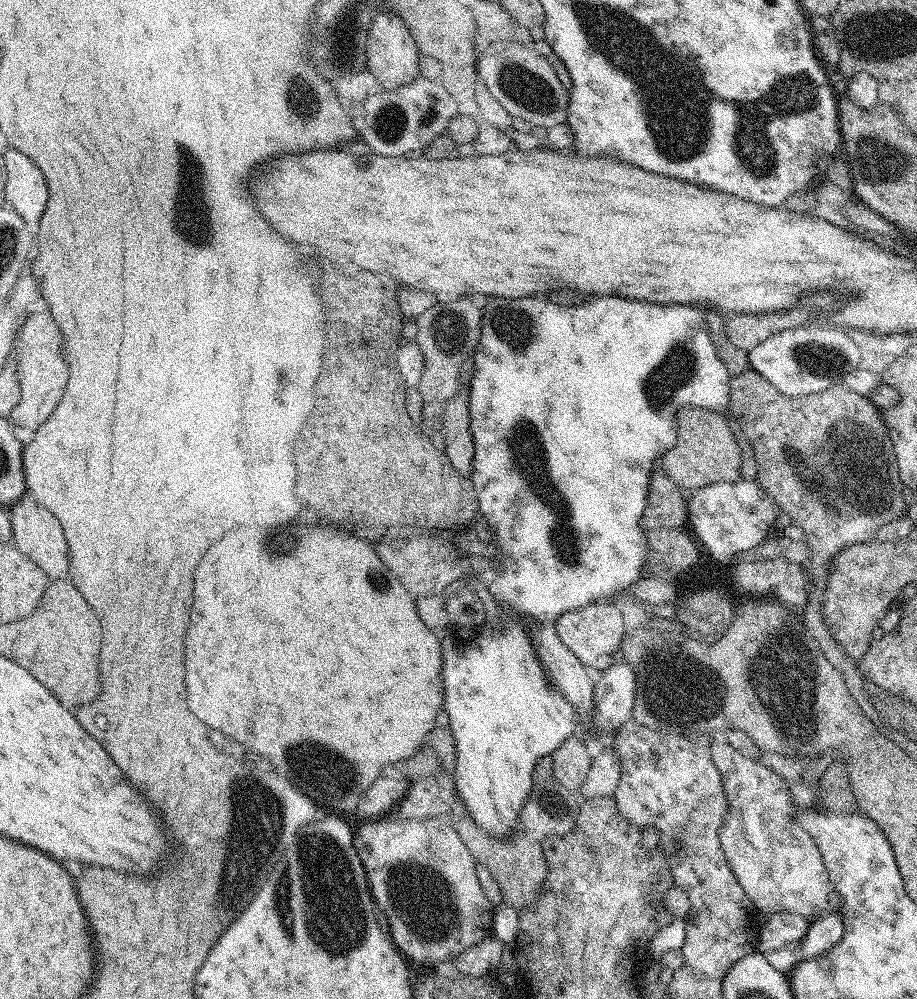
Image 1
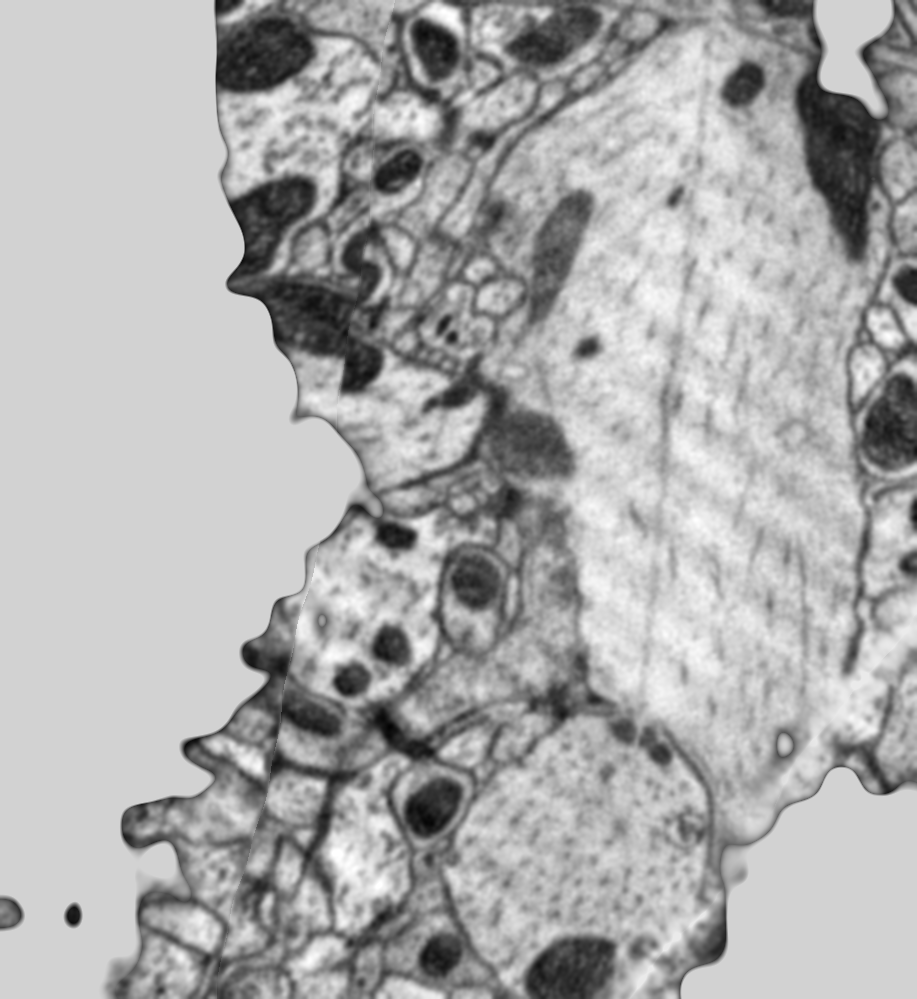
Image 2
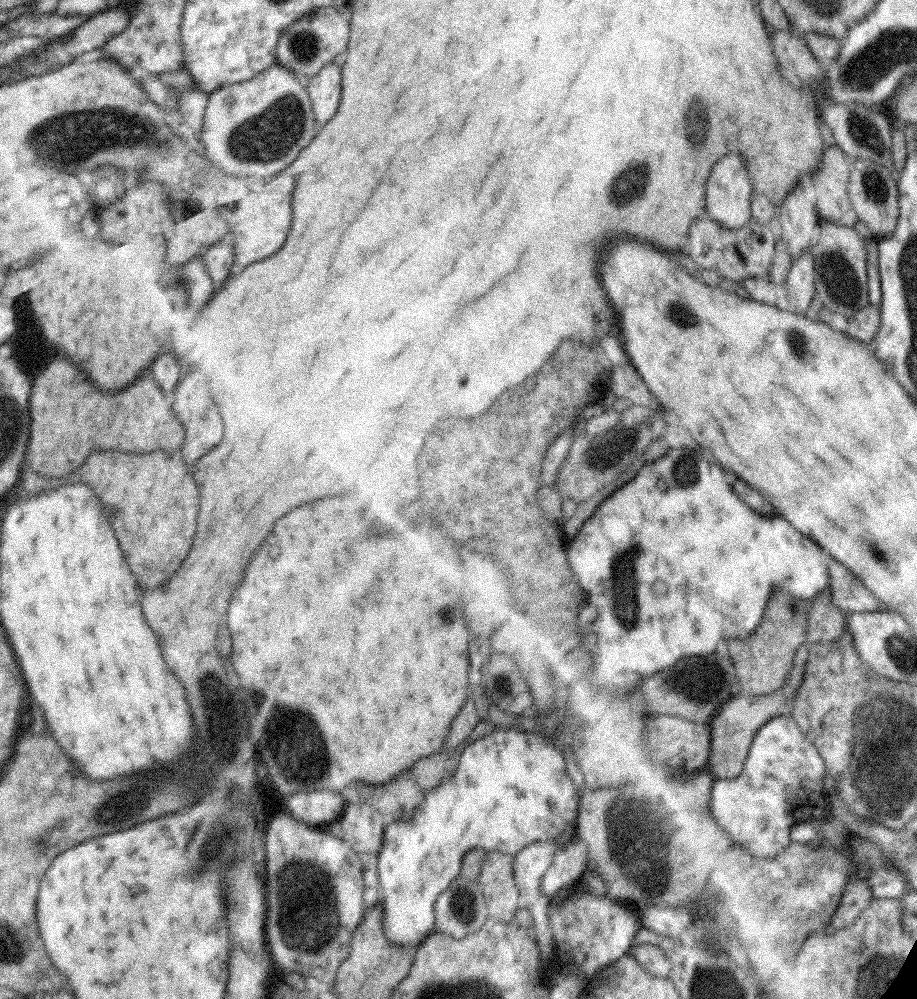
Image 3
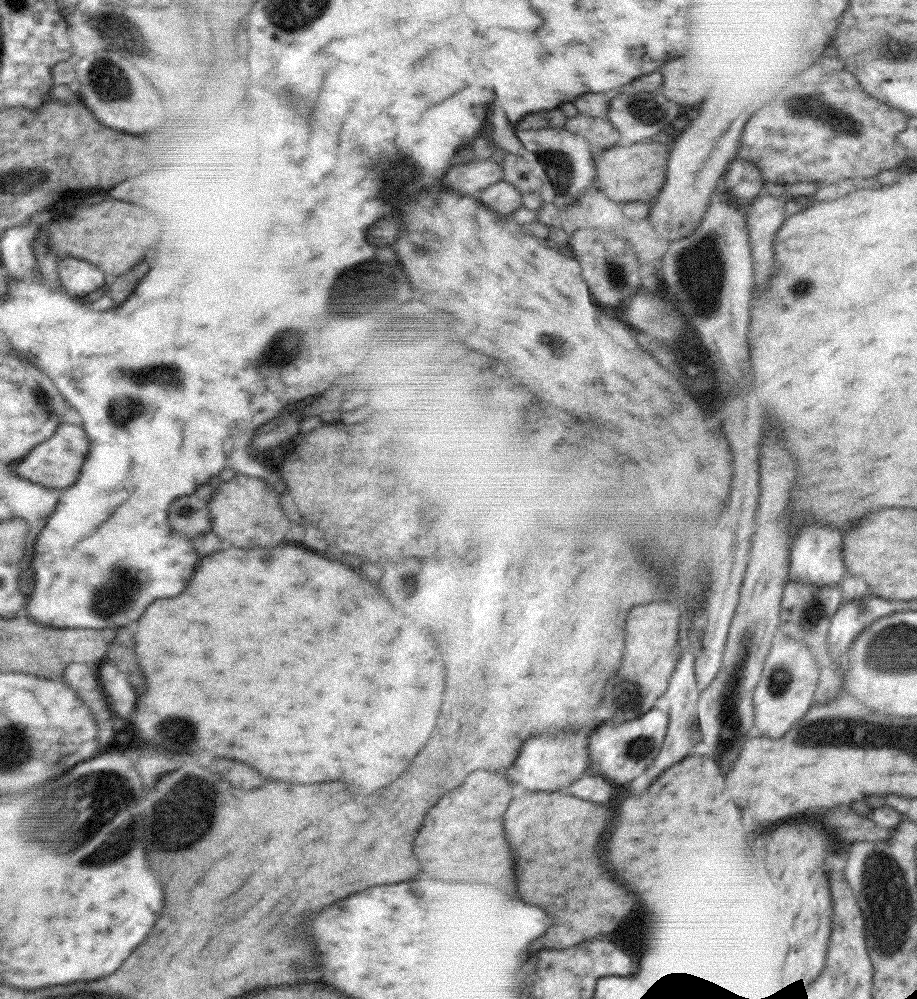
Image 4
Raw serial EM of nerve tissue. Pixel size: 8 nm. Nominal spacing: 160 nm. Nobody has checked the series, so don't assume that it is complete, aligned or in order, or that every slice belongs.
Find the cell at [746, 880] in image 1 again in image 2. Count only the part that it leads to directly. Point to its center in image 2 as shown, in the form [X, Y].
[139, 978]

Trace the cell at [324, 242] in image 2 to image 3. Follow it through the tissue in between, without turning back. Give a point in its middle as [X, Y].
[865, 326]

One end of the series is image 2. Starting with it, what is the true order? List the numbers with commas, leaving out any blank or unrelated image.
2, 3, 1, 4

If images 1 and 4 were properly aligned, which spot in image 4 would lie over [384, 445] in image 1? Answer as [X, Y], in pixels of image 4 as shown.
[358, 464]

